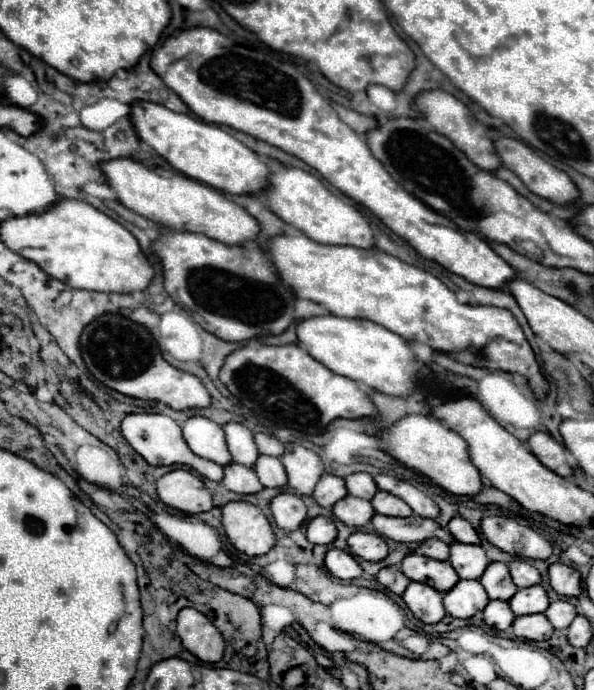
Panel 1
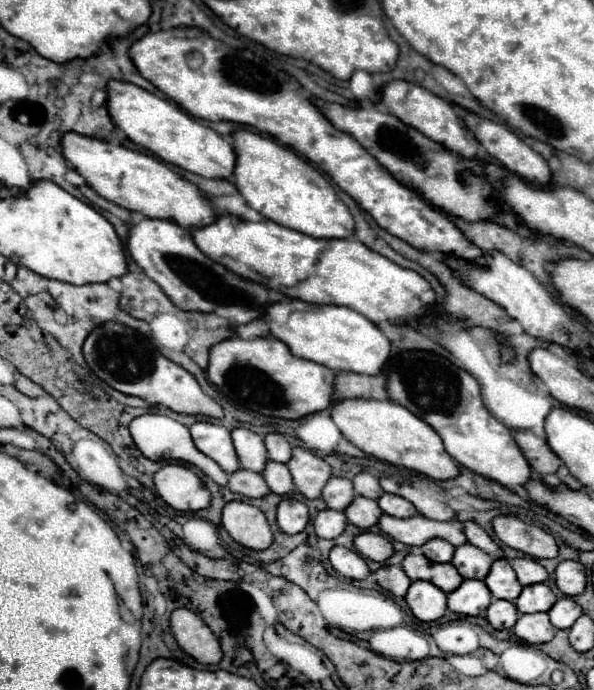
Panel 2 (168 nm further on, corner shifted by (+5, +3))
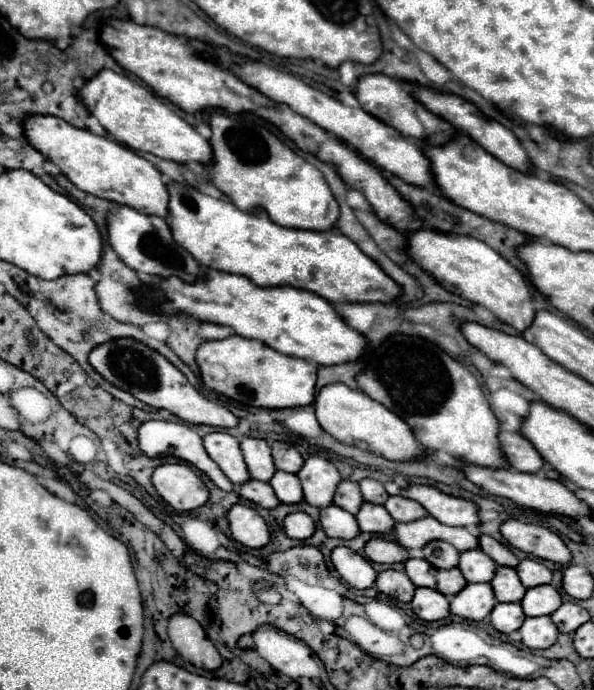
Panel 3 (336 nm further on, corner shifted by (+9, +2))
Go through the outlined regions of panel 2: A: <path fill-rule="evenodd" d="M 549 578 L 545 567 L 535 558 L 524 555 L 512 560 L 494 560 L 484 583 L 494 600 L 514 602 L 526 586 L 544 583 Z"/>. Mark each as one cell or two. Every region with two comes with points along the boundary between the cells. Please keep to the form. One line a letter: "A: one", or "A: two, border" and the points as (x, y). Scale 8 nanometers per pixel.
A: two, border (510, 560), (510, 566), (516, 575), (516, 579), (523, 588)

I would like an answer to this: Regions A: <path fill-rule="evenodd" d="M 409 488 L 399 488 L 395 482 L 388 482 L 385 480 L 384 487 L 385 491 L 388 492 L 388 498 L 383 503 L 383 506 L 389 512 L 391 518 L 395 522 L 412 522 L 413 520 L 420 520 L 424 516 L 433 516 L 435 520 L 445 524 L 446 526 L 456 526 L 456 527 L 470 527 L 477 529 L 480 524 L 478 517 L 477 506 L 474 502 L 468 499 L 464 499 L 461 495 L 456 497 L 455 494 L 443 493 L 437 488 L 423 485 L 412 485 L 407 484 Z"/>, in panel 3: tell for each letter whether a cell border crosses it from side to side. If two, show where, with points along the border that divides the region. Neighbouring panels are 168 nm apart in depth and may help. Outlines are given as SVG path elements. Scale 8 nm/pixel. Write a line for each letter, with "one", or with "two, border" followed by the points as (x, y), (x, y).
A: two, border (388, 495), (398, 494), (414, 499), (428, 514)

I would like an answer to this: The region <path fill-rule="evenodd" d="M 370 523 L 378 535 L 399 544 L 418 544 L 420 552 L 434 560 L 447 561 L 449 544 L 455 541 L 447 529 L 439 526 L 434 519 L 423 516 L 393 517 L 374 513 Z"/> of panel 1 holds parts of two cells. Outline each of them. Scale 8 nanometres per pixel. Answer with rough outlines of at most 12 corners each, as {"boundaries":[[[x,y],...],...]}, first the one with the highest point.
{"boundaries":[[[374,513],[375,533],[399,544],[430,537],[455,541],[447,529],[423,516]],[[430,537],[419,543],[427,558],[447,561],[449,544]]]}

